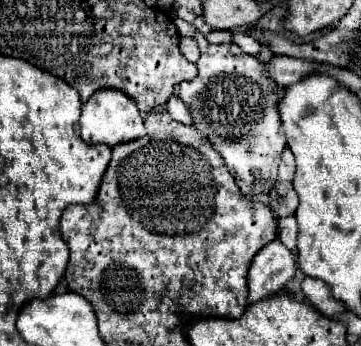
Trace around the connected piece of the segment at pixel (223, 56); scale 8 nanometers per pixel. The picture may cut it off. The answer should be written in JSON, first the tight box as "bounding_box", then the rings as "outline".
{"bounding_box":[173,20,286,196],"outline":[[[173,20],[181,37],[194,37],[200,48],[196,62],[198,76],[178,86],[178,98],[192,108],[194,128],[202,130],[222,154],[238,188],[248,196],[268,194],[278,180],[278,162],[286,146],[286,136],[278,118],[278,94],[284,90],[274,84],[254,56],[244,54],[236,44],[208,44],[192,24]]]}

